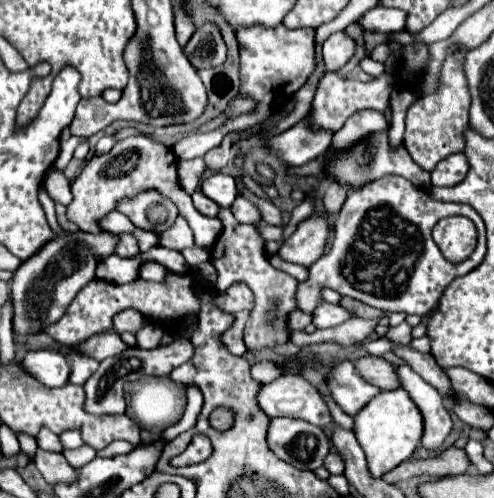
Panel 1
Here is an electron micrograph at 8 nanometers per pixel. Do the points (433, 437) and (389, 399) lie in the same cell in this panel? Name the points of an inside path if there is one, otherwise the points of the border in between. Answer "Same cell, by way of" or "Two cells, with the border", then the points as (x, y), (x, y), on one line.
Two cells, with the border (399, 387), (403, 388), (403, 391), (407, 392), (407, 395), (412, 399), (412, 402), (418, 407), (418, 410), (422, 415), (423, 434), (420, 444)

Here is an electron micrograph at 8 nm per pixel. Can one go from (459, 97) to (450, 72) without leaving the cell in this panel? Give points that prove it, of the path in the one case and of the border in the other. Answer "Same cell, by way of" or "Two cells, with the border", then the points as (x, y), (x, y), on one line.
Same cell, by way of (456, 85)

